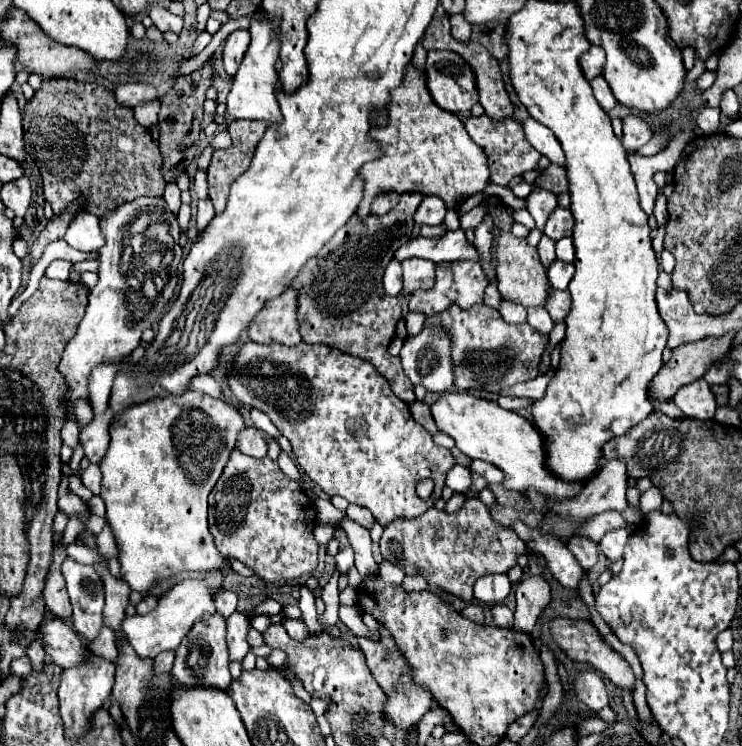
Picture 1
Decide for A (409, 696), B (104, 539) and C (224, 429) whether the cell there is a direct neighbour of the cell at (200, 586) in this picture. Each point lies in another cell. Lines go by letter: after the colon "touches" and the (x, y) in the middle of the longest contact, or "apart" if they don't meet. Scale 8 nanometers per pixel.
A: apart
B: apart
C: touches (217, 569)

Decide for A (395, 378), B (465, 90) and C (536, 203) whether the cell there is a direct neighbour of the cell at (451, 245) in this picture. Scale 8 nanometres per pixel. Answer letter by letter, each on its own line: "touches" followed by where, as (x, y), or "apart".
A: touches (399, 247)
B: apart
C: apart

